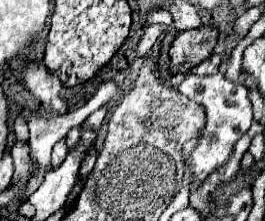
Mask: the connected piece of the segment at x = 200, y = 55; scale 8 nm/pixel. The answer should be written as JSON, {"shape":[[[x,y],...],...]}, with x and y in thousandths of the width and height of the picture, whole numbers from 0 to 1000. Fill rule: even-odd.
{"shape":[[[755,113],[717,140],[687,140],[642,213],[642,321],[717,330],[732,294],[785,267],[815,213],[823,131],[808,113]]]}

